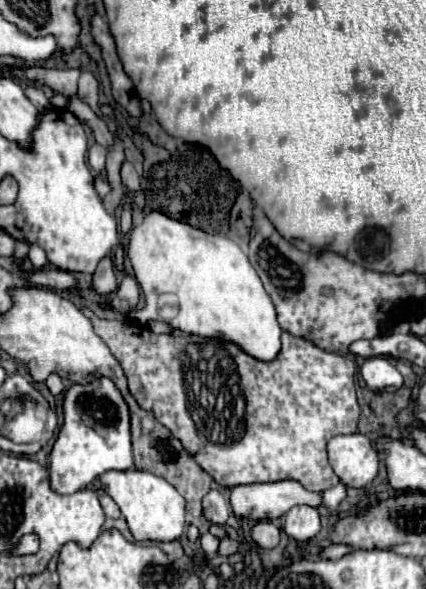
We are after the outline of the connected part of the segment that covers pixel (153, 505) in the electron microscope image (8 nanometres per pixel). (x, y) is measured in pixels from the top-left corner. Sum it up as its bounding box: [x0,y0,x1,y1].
[99,469,185,541]

